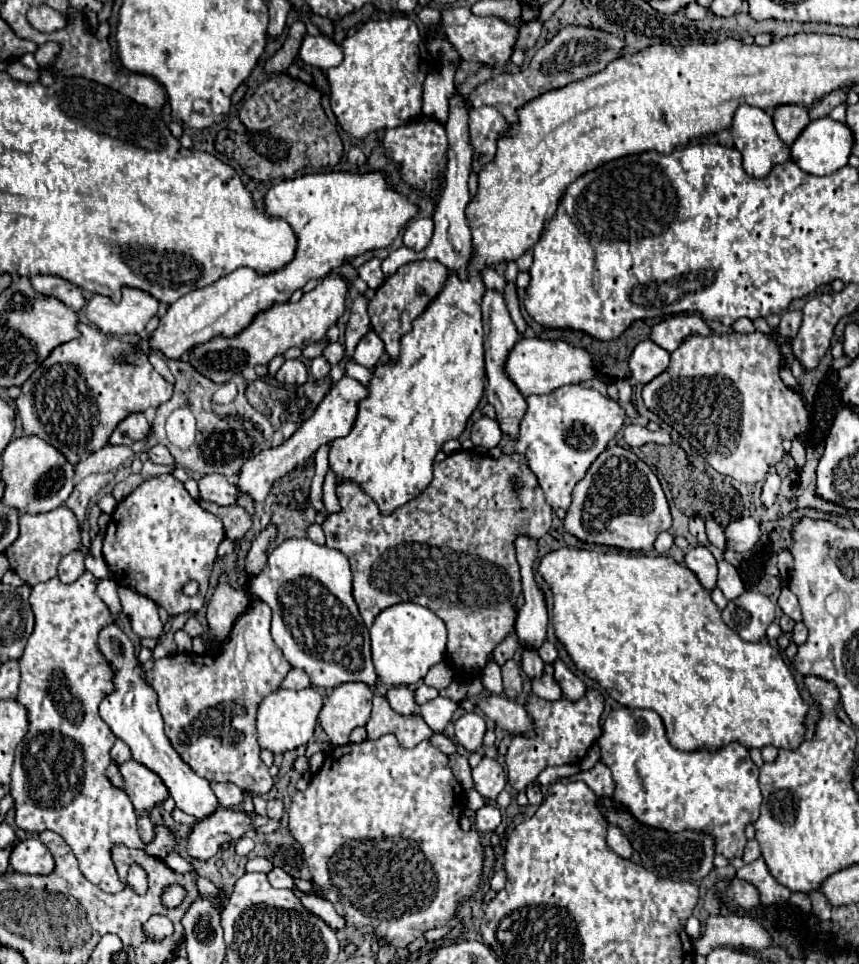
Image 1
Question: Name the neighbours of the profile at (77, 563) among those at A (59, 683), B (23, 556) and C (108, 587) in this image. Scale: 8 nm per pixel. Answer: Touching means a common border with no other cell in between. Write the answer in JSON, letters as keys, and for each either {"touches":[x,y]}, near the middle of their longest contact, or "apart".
{"A":{"touches":[72,581]},"B":{"touches":[68,553]},"C":"apart"}

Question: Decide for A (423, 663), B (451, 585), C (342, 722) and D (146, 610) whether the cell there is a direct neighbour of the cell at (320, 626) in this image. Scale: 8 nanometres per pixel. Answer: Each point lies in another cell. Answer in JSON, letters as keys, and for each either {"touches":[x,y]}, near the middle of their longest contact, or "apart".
{"A":{"touches":[371,657]},"B":{"touches":[351,583]},"C":{"touches":[353,682]},"D":"apart"}

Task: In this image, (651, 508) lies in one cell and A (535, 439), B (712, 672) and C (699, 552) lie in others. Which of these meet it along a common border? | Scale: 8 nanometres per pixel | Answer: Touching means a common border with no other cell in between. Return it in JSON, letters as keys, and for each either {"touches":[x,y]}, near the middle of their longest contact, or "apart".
{"A":{"touches":[584,475]},"B":{"touches":[626,550]},"C":"apart"}

